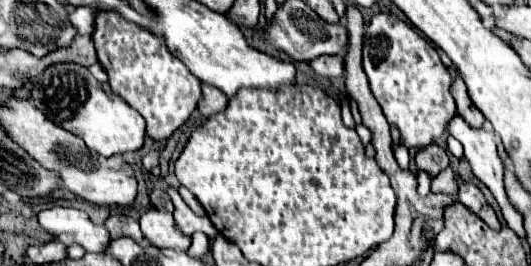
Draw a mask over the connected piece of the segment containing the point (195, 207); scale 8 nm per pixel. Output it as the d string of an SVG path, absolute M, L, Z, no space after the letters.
M180 187L180 195L182 195L184 203L186 203L186 205L196 213L196 215L200 215L200 217L204 217L204 215L206 215L206 213L204 213L204 209L202 209L202 205L192 197L192 193L188 193L186 189L182 189L182 187Z

